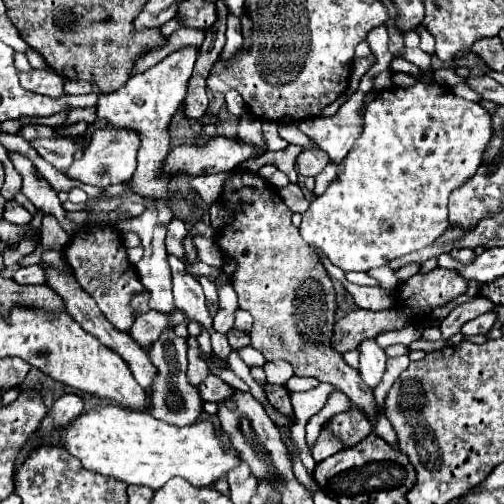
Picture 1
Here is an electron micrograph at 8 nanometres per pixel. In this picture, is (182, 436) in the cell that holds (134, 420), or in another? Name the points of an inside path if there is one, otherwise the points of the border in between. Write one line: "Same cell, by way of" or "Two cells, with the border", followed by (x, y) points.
Same cell, by way of (146, 432)

